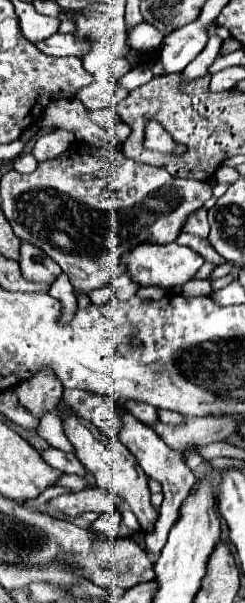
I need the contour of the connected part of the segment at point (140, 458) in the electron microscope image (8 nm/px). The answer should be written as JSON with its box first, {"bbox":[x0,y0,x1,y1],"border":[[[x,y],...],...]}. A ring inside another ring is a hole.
{"bbox":[120,408,196,554],"border":[[[122,408],[122,410],[120,410],[120,418],[122,418],[122,424],[124,424],[124,428],[122,428],[122,432],[120,432],[120,442],[134,454],[136,462],[138,462],[140,468],[146,472],[146,476],[148,476],[148,478],[154,478],[154,480],[158,480],[158,482],[162,484],[164,502],[162,502],[162,506],[160,506],[160,510],[158,510],[158,520],[154,522],[152,530],[148,530],[148,532],[144,534],[148,552],[158,554],[158,552],[162,550],[164,542],[166,542],[166,536],[168,536],[170,528],[178,522],[178,518],[180,518],[180,506],[182,506],[182,502],[192,494],[192,488],[194,488],[194,484],[196,484],[196,478],[194,478],[192,470],[186,466],[182,452],[176,452],[176,450],[168,448],[166,442],[164,442],[150,426],[146,426],[146,424],[142,424],[138,418],[134,418],[134,416],[130,414],[130,410]]]}

